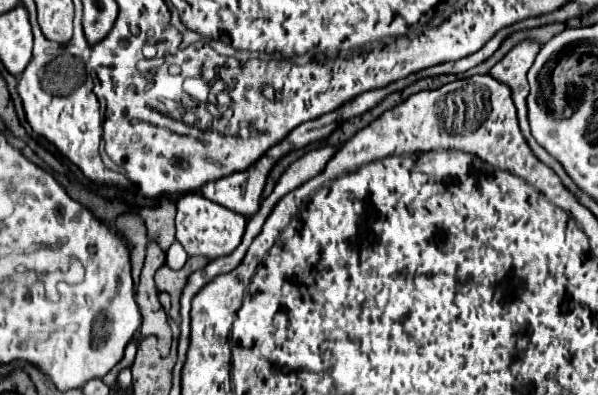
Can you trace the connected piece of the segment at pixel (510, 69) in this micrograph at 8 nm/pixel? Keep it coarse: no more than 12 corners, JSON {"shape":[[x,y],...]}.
{"shape":[[540,44],[514,46],[490,74],[512,88],[518,122],[532,152],[552,158],[530,134],[528,80]]}

